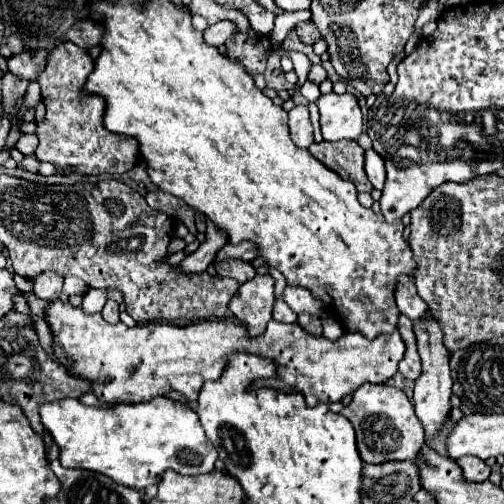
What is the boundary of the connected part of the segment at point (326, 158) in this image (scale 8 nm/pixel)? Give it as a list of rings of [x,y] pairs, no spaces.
[[[320,141],[312,143],[308,151],[322,161],[326,167],[342,175],[344,179],[352,181],[358,191],[372,191],[372,183],[368,181],[364,173],[364,149],[356,143],[356,147],[346,147],[348,143],[330,143],[330,141]]]

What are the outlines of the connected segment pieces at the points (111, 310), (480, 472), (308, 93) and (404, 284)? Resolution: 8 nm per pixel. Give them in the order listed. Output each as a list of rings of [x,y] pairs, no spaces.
[[[108,299],[106,305],[104,305],[104,309],[102,309],[102,317],[104,317],[108,323],[118,323],[118,321],[120,321],[118,315],[120,315],[120,305],[118,305],[116,301]]]
[[[460,457],[458,465],[462,467],[464,477],[468,481],[486,481],[490,475],[490,467],[484,461],[480,461],[478,457]]]
[[[306,81],[306,83],[302,85],[300,93],[302,93],[308,101],[318,101],[318,99],[320,99],[320,87],[318,87],[316,83],[312,83],[312,81]]]
[[[402,275],[398,279],[398,289],[396,289],[396,305],[402,315],[406,315],[414,323],[422,323],[424,317],[430,313],[426,301],[416,293],[414,277]]]

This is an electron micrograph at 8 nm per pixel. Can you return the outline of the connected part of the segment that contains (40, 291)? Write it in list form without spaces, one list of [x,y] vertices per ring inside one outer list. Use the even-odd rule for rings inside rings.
[[[44,271],[34,279],[34,295],[44,301],[56,301],[62,293],[62,277],[52,271]]]

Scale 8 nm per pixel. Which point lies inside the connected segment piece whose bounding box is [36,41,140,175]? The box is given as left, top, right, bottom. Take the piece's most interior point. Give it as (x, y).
(73, 134)

